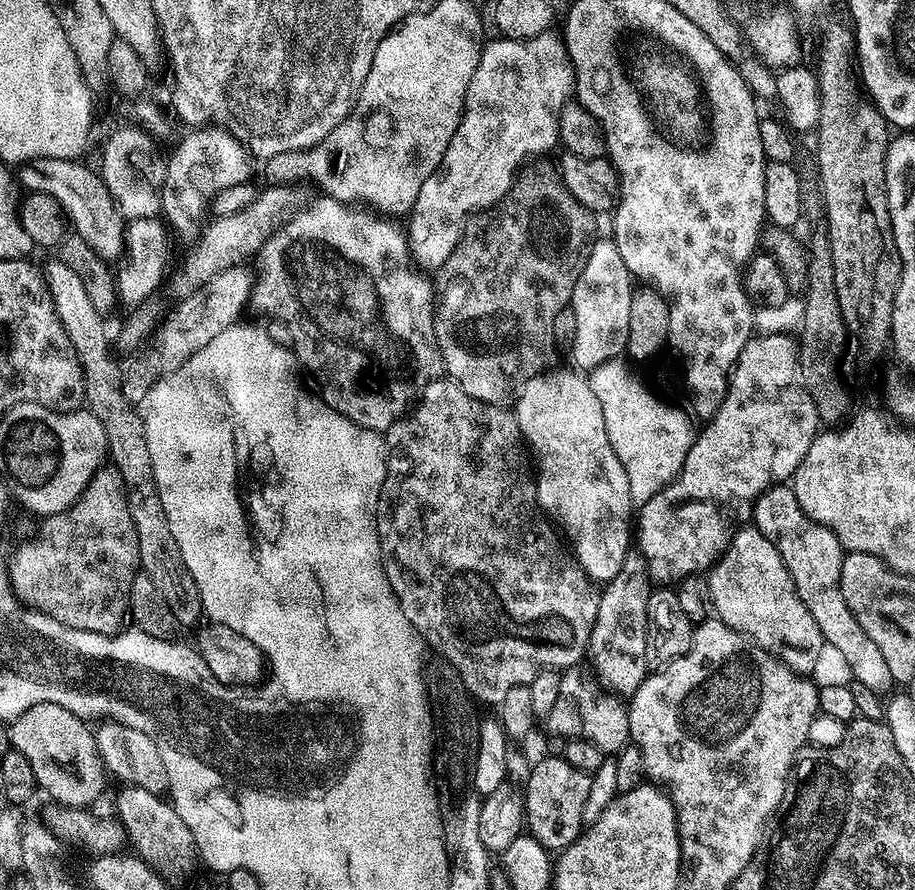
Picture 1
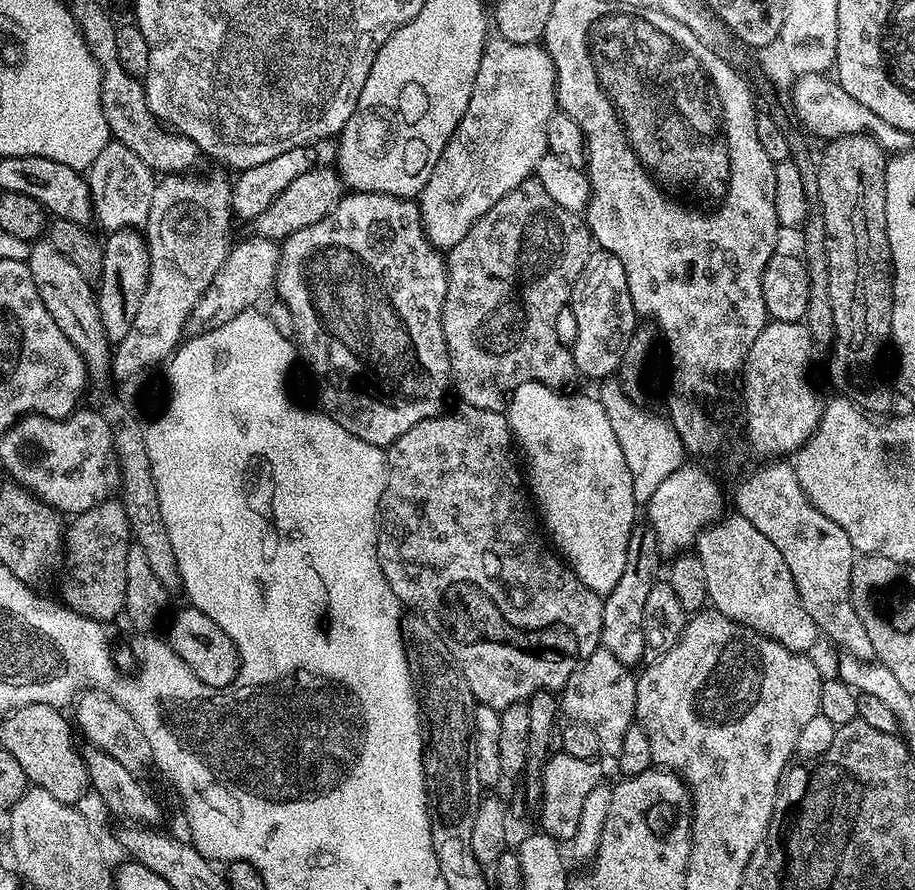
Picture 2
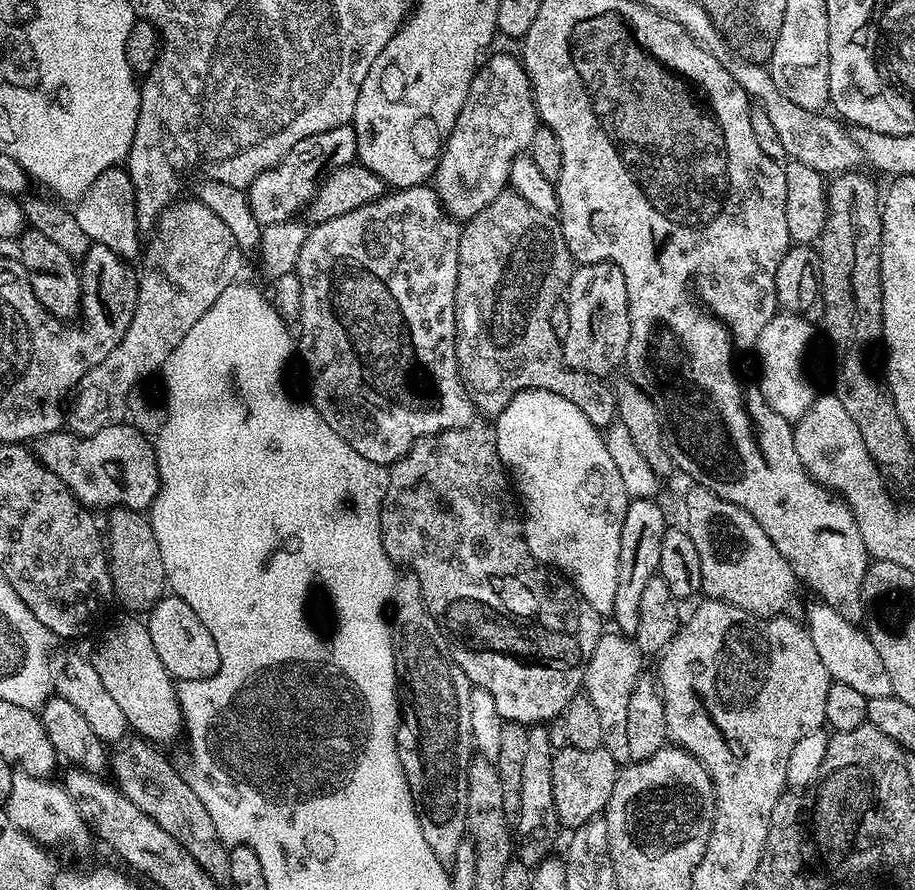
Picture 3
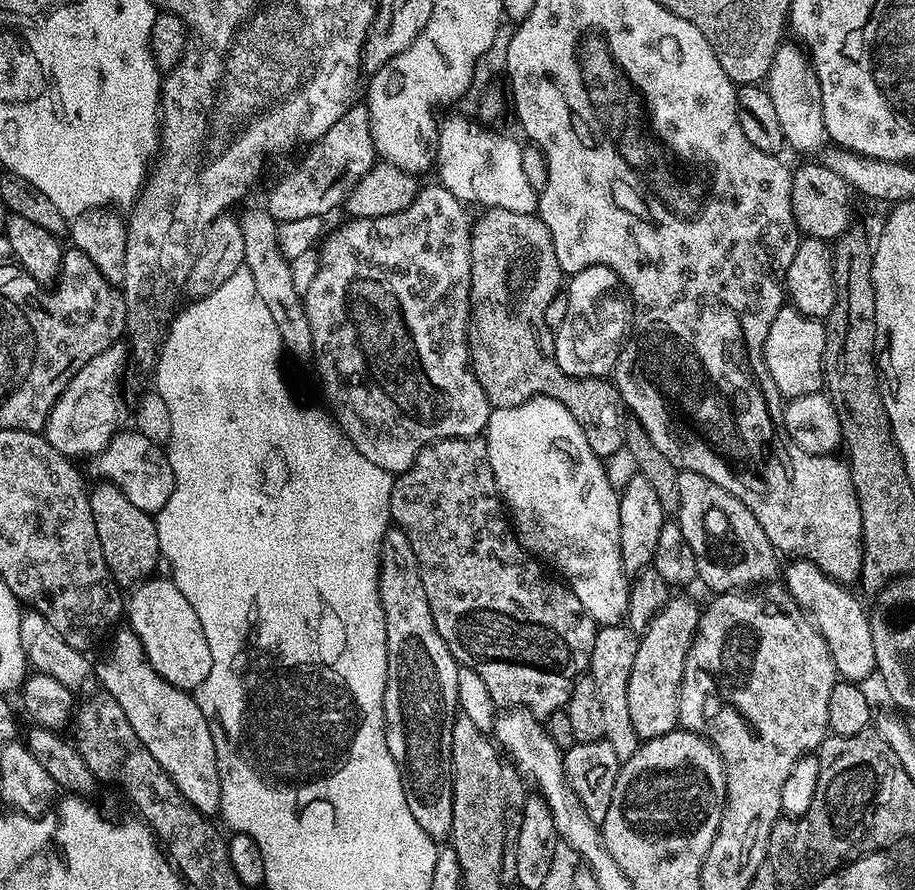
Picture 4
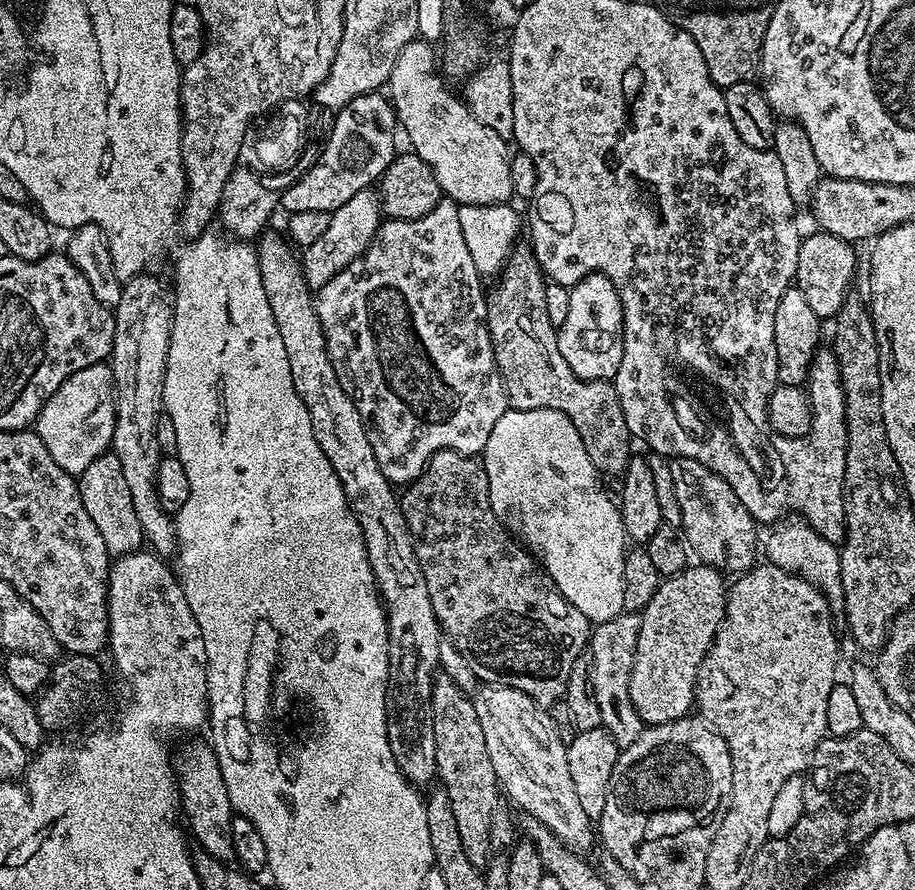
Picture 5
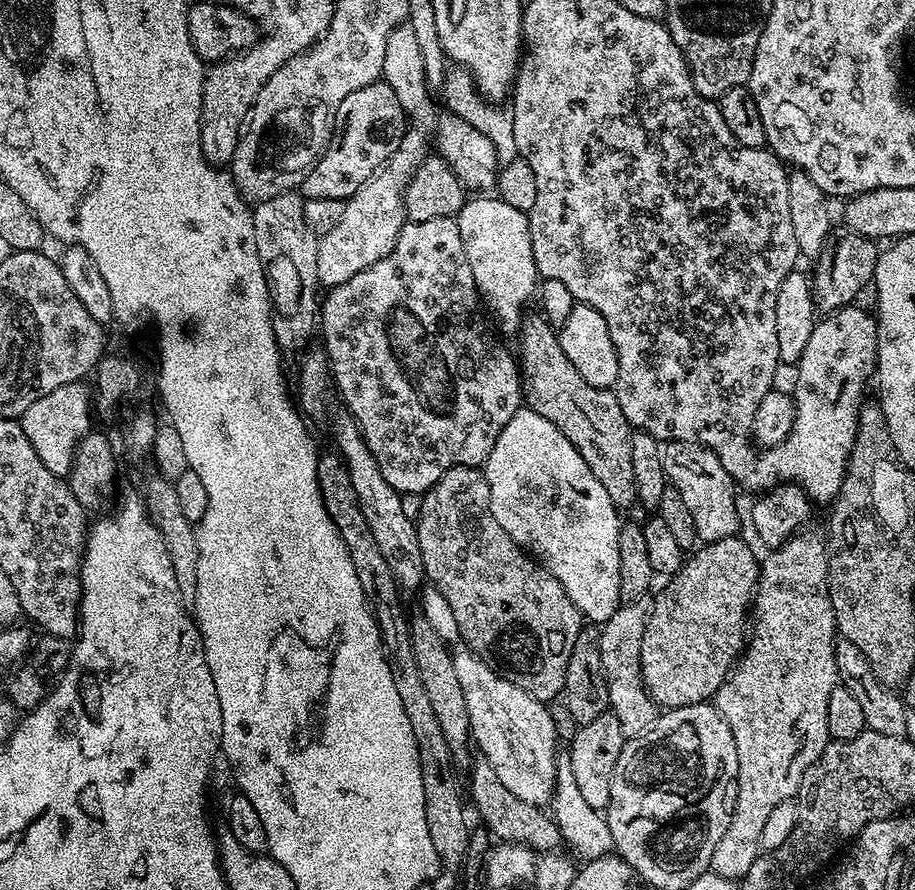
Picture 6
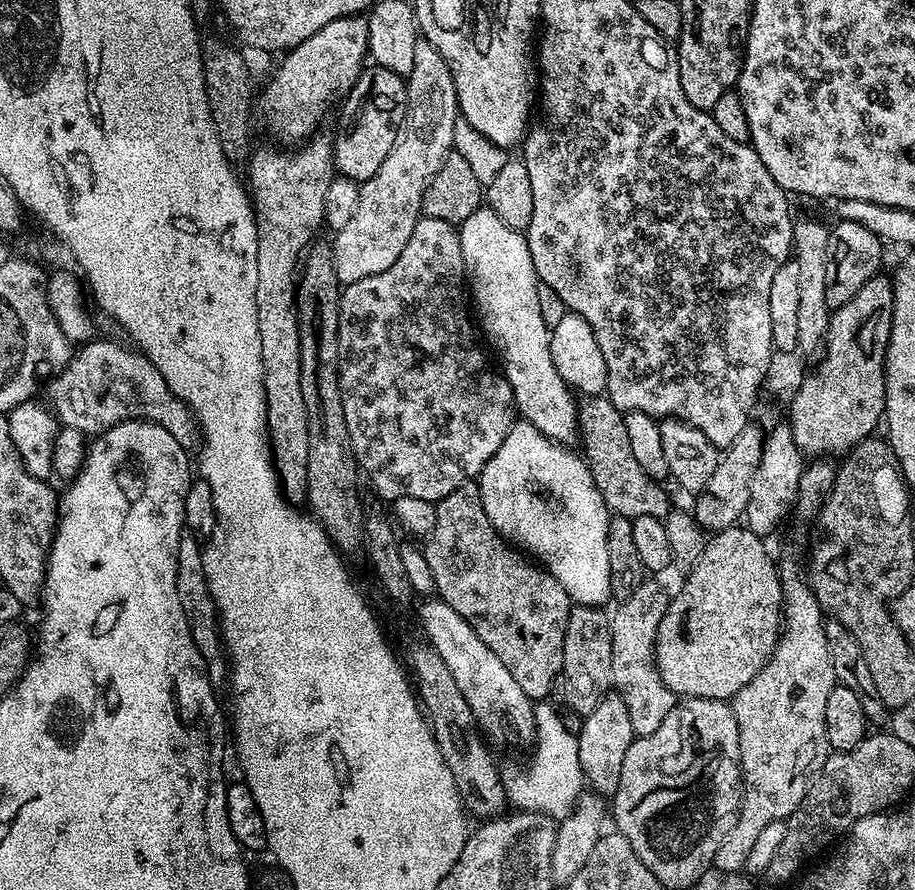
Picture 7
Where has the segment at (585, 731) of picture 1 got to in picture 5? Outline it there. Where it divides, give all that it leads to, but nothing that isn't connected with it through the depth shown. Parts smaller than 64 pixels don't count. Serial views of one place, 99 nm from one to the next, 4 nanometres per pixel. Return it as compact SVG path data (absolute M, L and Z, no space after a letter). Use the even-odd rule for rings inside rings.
M623 611L619 616L595 625L590 632L592 654L592 685L598 702L600 722L622 750L630 747L644 732L644 720L630 702L630 670L634 666L634 654L638 646L640 617L635 612Z

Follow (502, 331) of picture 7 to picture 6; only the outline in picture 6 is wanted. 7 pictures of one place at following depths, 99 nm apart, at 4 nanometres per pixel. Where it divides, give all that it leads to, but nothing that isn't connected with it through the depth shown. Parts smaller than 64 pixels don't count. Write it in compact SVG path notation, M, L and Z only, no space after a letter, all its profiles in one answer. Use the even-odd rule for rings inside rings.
M476 194L465 199L455 218L483 307L501 320L502 331L515 333L525 319L524 307L527 306L528 299L531 296L533 299L538 288L528 213L514 210L514 206L506 206L506 202L495 195Z

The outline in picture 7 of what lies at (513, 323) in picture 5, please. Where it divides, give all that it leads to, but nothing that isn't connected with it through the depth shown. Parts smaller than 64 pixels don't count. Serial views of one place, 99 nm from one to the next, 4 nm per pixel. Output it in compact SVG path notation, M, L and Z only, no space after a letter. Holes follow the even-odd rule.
M588 398L579 405L580 432L584 449L582 455L592 471L594 482L606 502L609 513L624 516L627 520L643 516L665 517L670 511L664 484L653 480L642 466L630 447L624 413L619 412L607 398Z

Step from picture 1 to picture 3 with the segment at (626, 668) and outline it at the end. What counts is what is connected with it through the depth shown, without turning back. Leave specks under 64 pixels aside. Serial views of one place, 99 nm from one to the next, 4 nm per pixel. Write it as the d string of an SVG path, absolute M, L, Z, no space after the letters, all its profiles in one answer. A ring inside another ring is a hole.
M652 498L629 499L626 518L622 522L622 542L618 554L618 586L614 593L614 610L610 620L615 631L635 634L638 630L638 609L645 586L660 571L662 538L670 526L664 521L664 512Z

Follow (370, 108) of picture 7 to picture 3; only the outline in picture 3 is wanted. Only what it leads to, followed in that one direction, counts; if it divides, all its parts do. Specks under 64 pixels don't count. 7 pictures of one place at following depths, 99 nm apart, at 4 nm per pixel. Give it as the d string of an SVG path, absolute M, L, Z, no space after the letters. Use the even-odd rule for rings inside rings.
M351 123L302 138L302 142L291 148L273 168L262 170L262 174L258 174L258 178L248 184L246 191L250 210L254 210L254 218L261 226L265 226L297 217L315 198L322 177L355 160L356 132Z

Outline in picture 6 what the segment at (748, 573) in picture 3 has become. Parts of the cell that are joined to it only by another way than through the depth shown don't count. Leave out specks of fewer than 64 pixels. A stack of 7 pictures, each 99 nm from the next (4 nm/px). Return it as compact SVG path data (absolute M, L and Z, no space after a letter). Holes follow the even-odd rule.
M665 440L660 445L660 457L667 483L676 488L678 494L682 494L682 502L686 502L690 518L694 518L694 530L701 541L721 540L741 531L740 512L736 509L735 498L732 497L738 492L737 485L710 449L694 442Z

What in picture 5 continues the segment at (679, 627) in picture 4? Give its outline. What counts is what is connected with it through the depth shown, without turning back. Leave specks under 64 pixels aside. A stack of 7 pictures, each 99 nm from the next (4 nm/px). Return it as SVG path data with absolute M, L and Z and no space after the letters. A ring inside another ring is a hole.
M693 563L678 574L661 579L654 598L650 598L643 612L639 613L638 646L634 654L634 666L630 670L630 702L634 702L634 710L638 710L645 725L674 722L693 711L700 663L708 655L720 623L724 621L724 580L722 573L709 564Z

